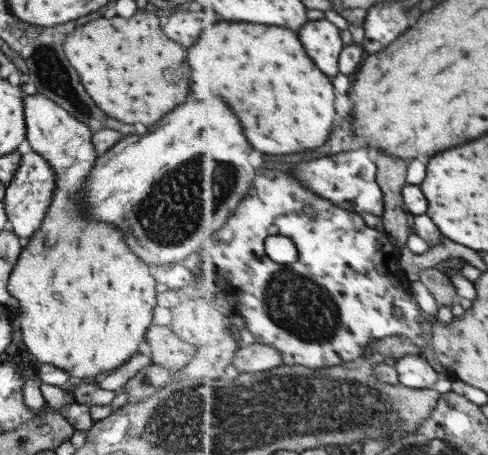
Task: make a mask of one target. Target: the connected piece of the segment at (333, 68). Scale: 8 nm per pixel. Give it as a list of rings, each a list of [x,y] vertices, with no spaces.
[[[326,19],[307,22],[301,28],[299,38],[307,48],[307,54],[327,72],[327,76],[339,76],[339,56],[345,46],[341,30],[333,22]]]

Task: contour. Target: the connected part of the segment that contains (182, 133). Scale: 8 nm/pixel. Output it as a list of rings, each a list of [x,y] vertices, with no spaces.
[[[205,98],[201,102],[185,100],[183,104],[177,104],[173,110],[169,110],[155,126],[149,128],[149,132],[145,132],[141,136],[137,134],[123,136],[107,152],[95,158],[86,180],[82,183],[83,189],[77,191],[76,200],[82,207],[82,212],[86,213],[86,218],[89,221],[107,222],[107,224],[113,224],[115,228],[119,228],[123,232],[123,242],[129,246],[131,252],[135,253],[135,256],[138,256],[151,269],[161,265],[171,266],[175,262],[183,262],[191,254],[196,254],[197,250],[205,242],[205,238],[211,238],[211,243],[213,244],[215,232],[221,230],[227,224],[227,220],[234,215],[240,204],[245,203],[246,194],[251,190],[255,178],[259,175],[257,168],[253,168],[249,164],[249,154],[251,152],[253,152],[253,146],[245,138],[241,122],[237,120],[237,116],[231,112],[231,108],[221,98],[213,98],[213,100]]]

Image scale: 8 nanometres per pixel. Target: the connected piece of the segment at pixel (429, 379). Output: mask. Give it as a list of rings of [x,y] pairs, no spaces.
[[[420,354],[400,358],[396,360],[395,366],[399,370],[400,382],[412,389],[433,389],[441,377],[437,374],[437,370]]]

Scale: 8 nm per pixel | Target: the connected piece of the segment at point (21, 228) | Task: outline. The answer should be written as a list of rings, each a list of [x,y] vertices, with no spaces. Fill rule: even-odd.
[[[31,151],[20,156],[18,168],[4,188],[4,212],[6,220],[11,222],[12,232],[22,241],[28,240],[41,226],[52,202],[55,180],[51,166],[39,154]]]

